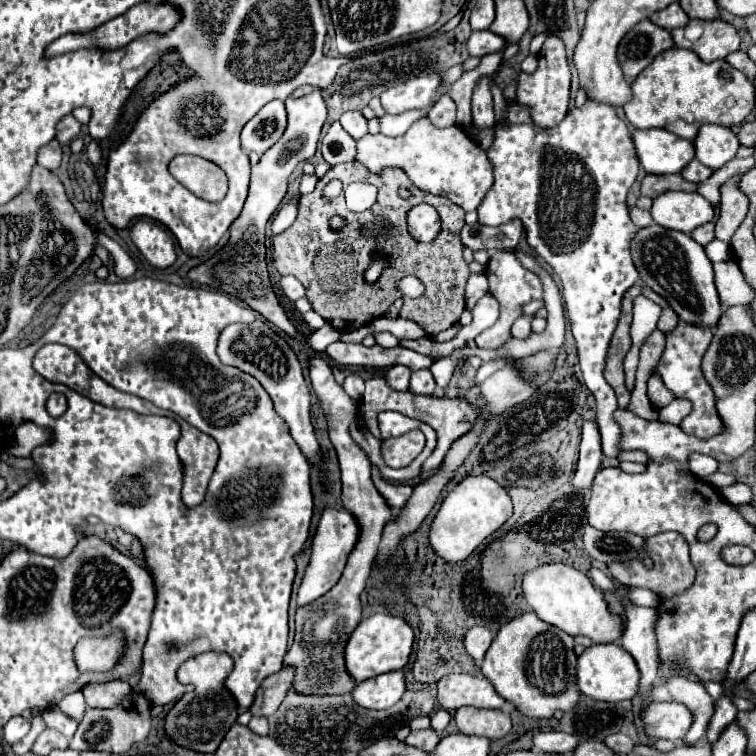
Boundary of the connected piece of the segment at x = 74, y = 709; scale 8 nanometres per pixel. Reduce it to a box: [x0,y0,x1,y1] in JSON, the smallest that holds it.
[58,692,86,722]

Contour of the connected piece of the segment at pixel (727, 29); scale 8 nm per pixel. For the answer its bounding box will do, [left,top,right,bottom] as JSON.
[672,20,740,62]

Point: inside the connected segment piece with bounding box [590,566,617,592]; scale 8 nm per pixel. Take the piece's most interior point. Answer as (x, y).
(600, 579)

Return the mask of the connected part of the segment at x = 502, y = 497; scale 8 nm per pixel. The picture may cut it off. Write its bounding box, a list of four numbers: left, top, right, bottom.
[430,476,512,562]

